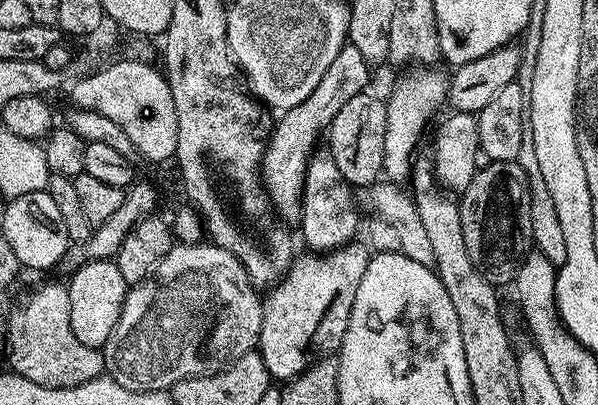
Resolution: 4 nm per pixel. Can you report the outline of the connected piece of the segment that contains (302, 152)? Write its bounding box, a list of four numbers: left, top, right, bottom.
[261,45,371,224]

